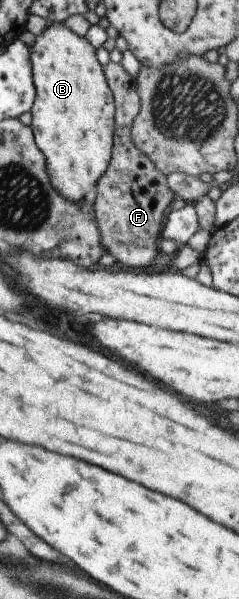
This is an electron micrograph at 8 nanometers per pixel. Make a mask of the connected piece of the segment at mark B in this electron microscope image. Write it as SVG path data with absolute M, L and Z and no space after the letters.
M63 22L49 23L40 35L35 36L34 43L29 46L30 64L33 72L33 83L35 86L35 101L31 108L32 124L31 129L35 138L36 146L46 156L48 162L48 174L50 174L51 183L55 189L68 200L79 203L80 199L84 199L88 190L97 184L97 180L104 174L111 161L111 152L114 144L114 129L115 129L115 100L110 90L109 84L102 65L96 57L96 49L90 42L83 36L76 34L70 30Z

